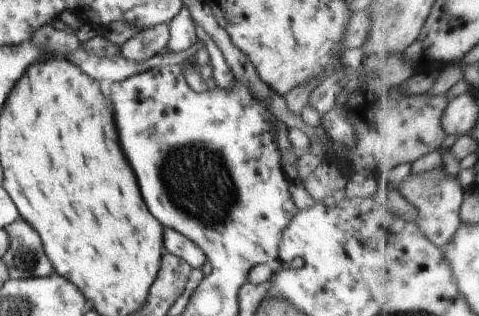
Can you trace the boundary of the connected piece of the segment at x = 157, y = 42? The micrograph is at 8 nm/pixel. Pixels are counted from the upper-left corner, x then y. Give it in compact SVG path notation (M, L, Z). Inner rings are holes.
M157 24L152 28L141 29L137 35L130 37L119 46L119 56L131 61L142 62L161 52L166 47L167 39L165 24Z

